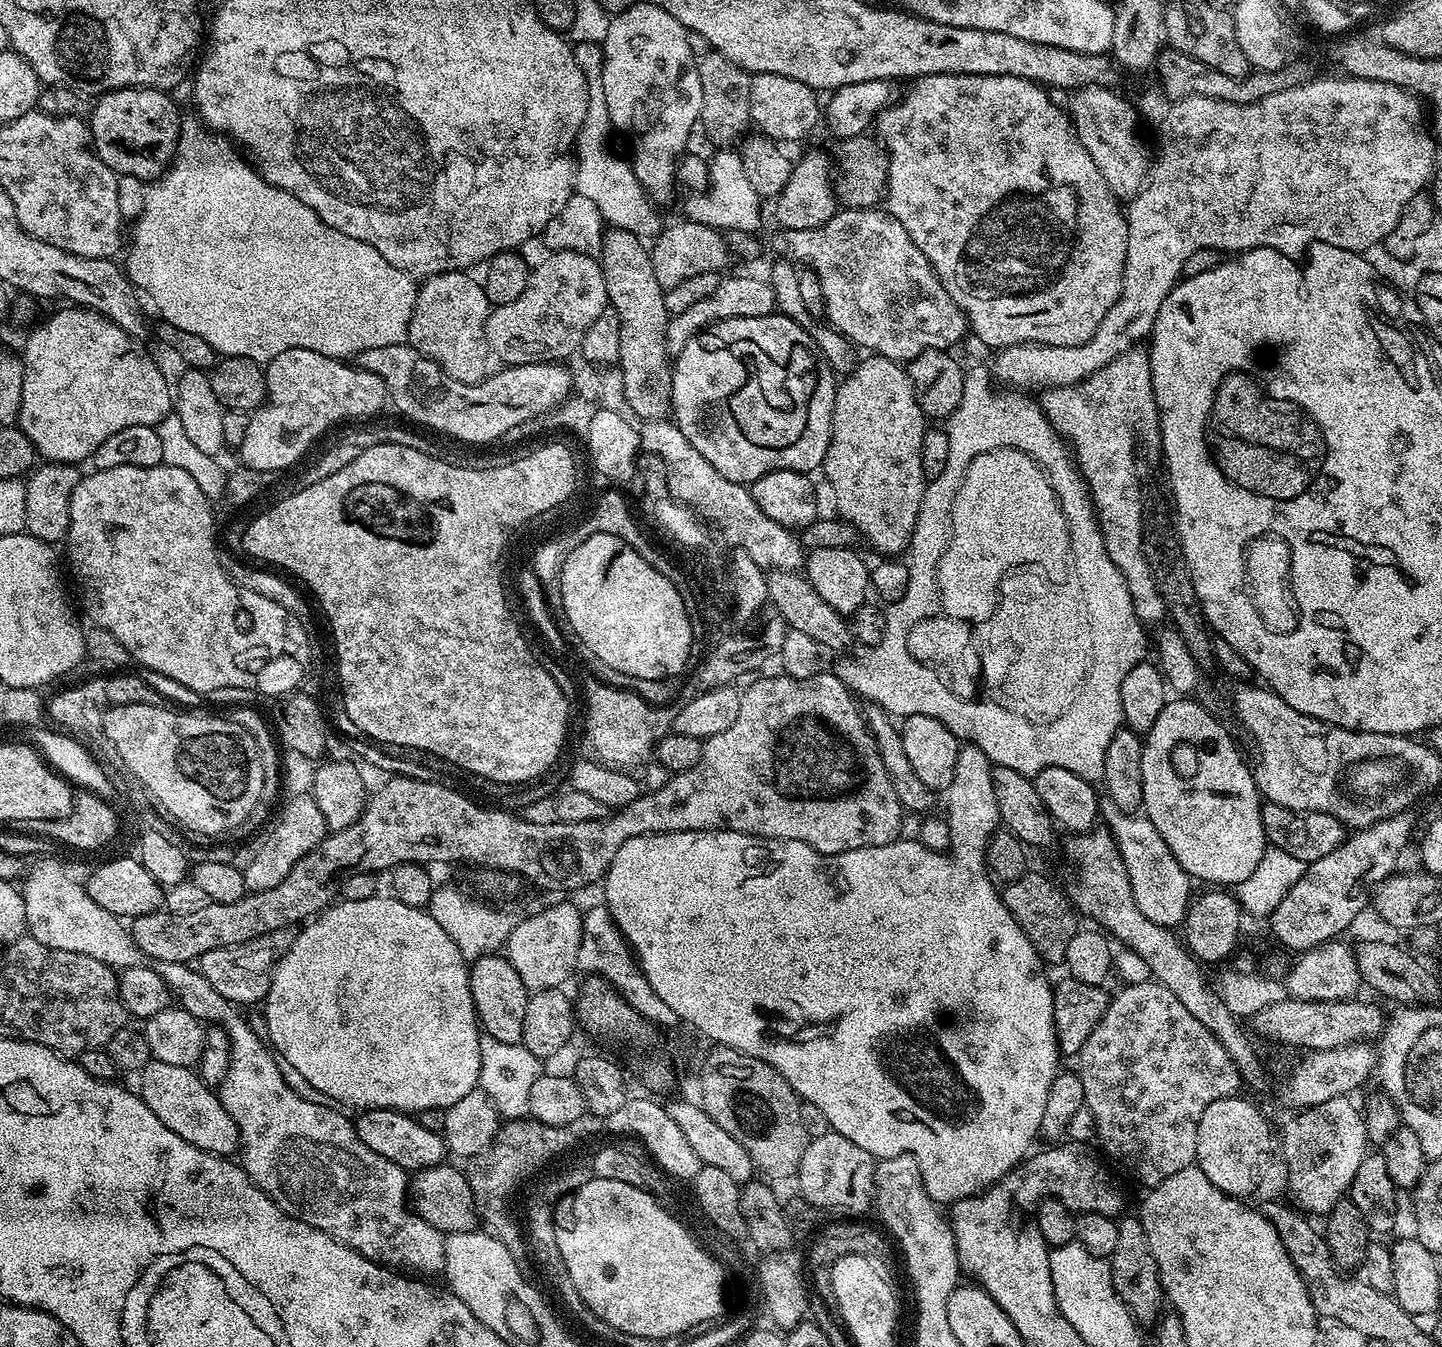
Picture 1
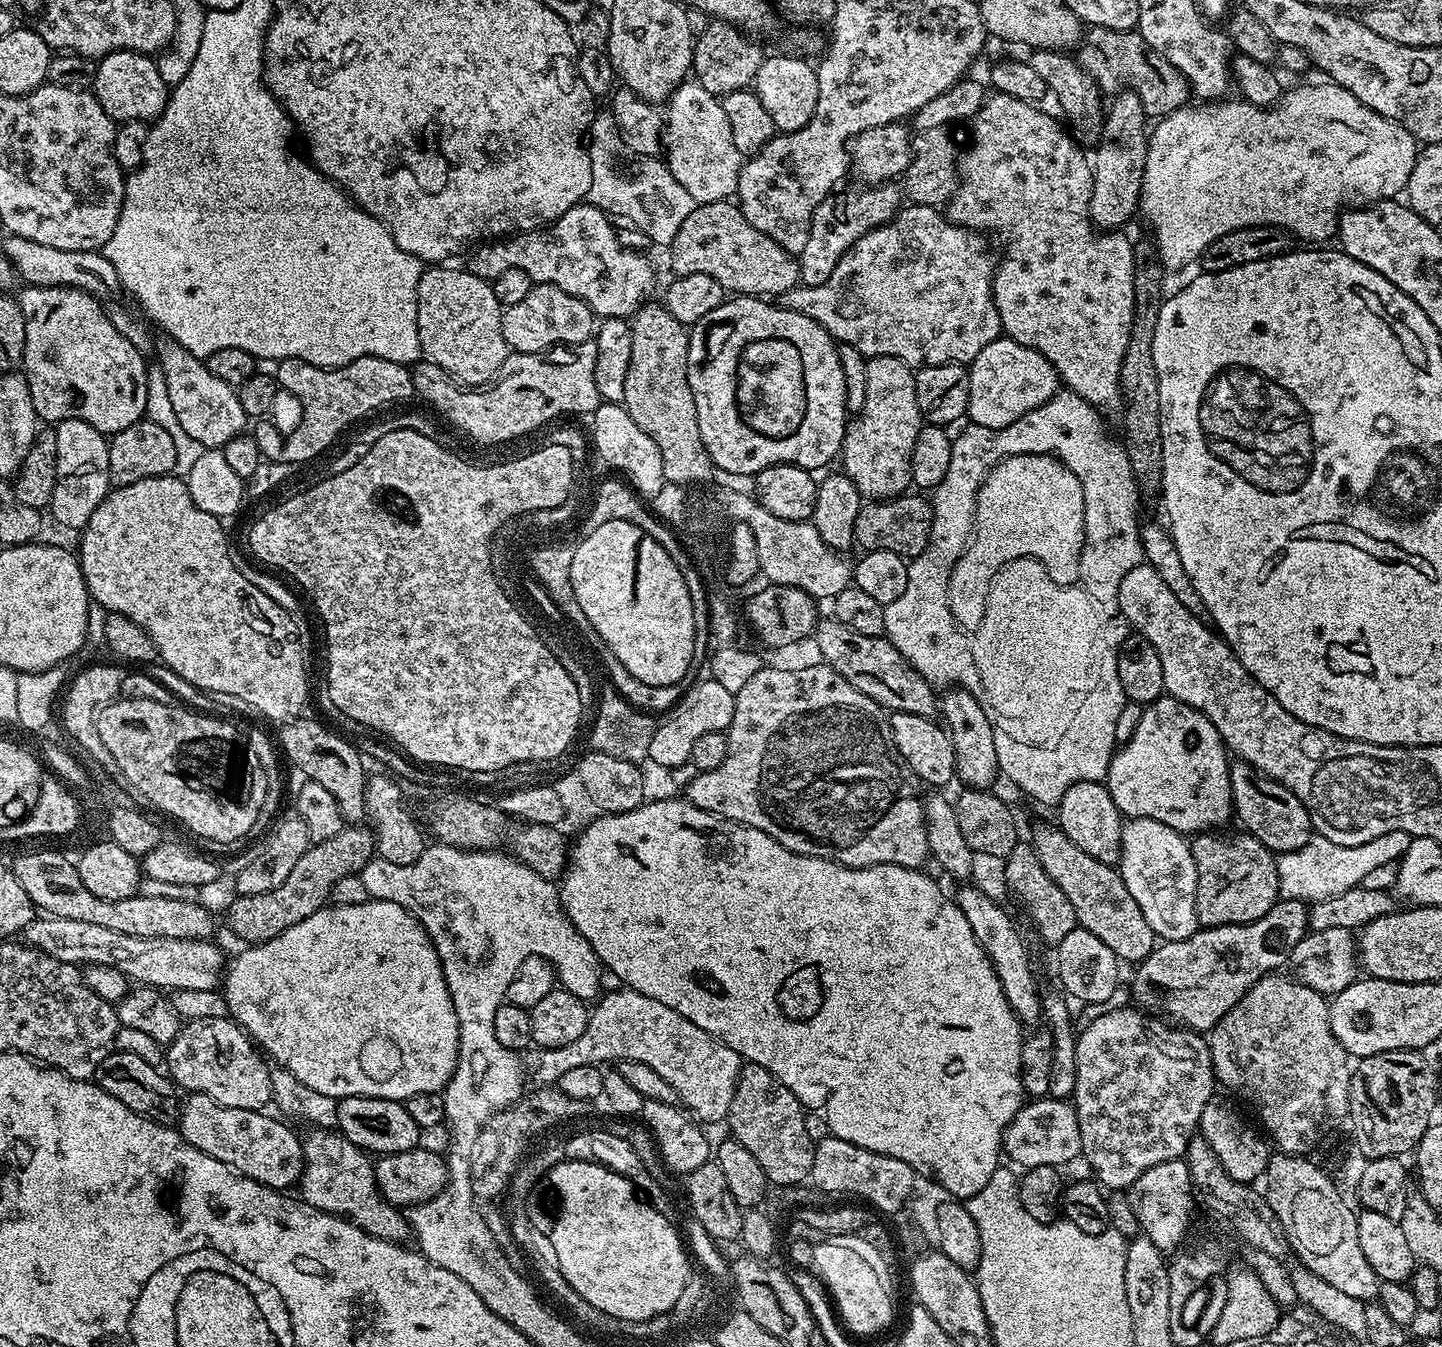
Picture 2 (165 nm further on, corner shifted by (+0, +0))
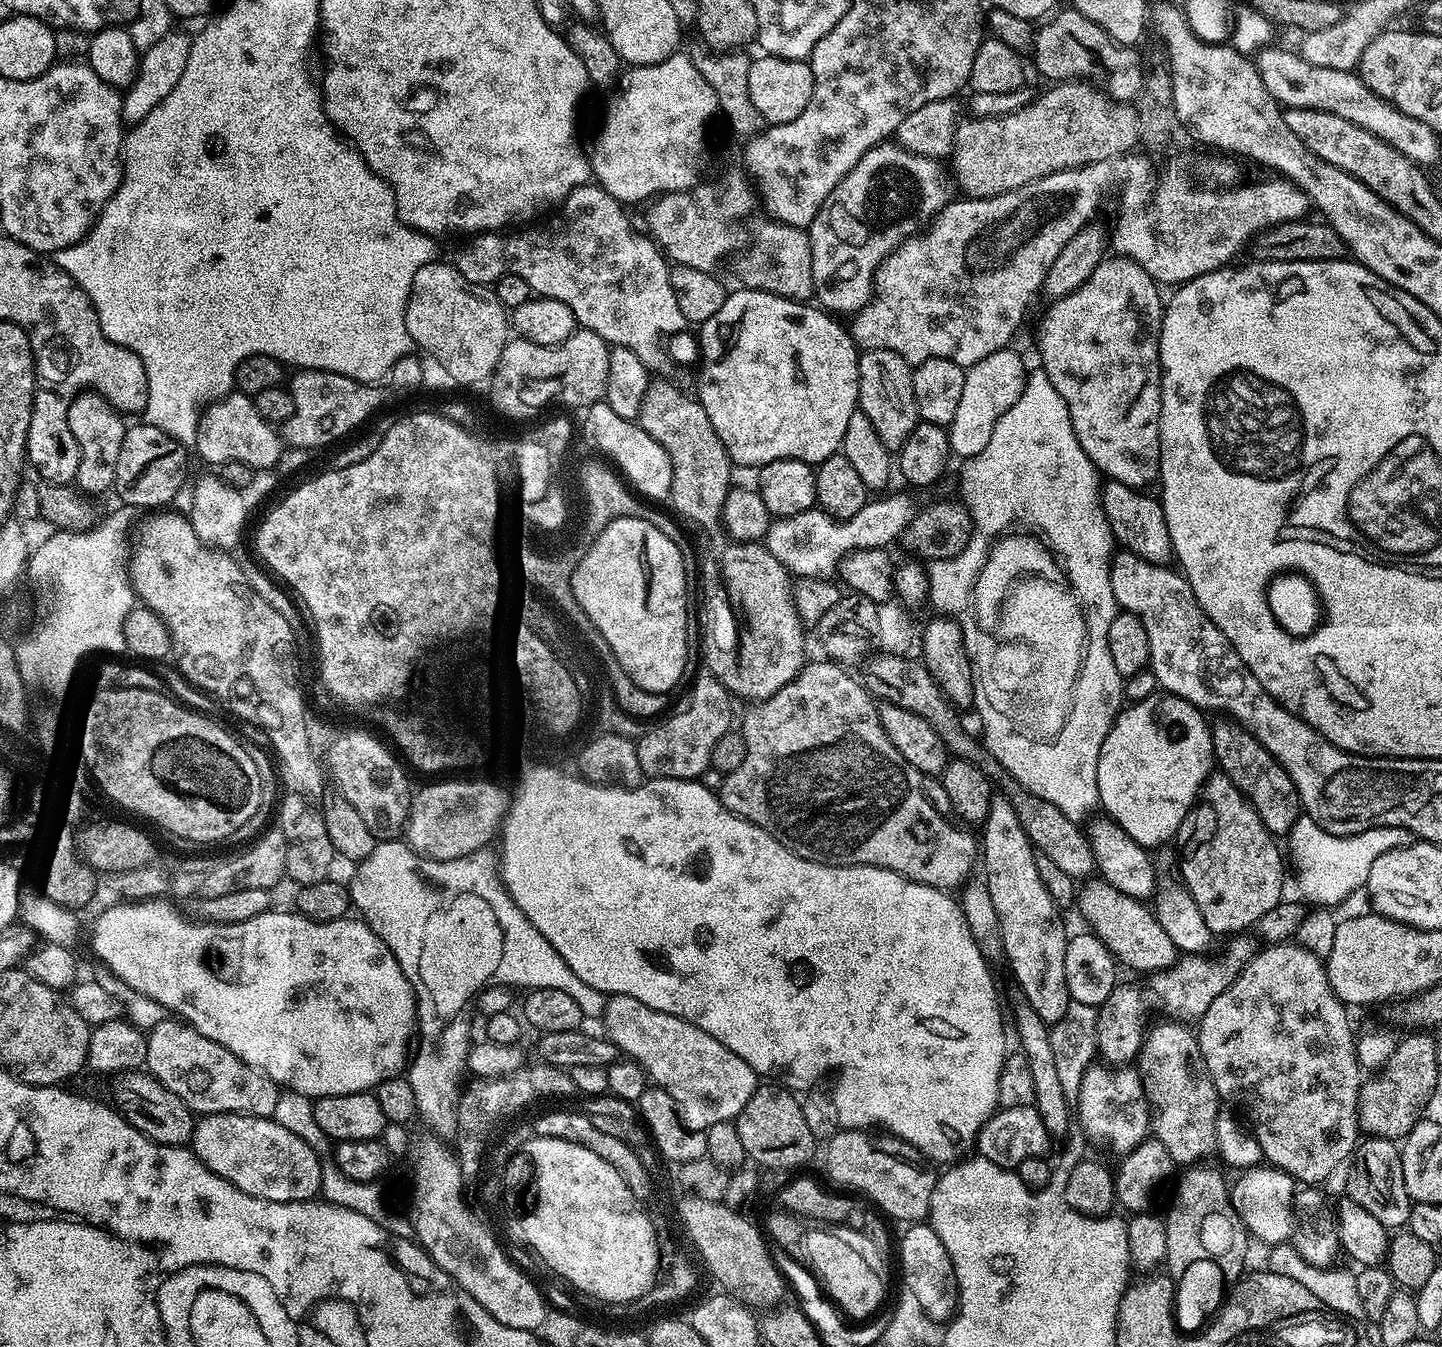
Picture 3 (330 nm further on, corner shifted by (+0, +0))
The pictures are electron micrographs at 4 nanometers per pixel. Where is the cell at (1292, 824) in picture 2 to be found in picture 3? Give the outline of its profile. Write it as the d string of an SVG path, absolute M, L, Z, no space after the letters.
M1228 718L1220 719L1224 720L1213 719L1210 724L1215 767L1225 772L1230 782L1234 782L1234 786L1244 792L1268 832L1291 833L1294 822L1302 815L1302 805L1290 774L1286 774L1286 770L1273 758L1270 750L1266 750L1266 746L1262 746L1262 742L1258 742L1258 738L1254 738L1254 734L1247 732L1239 722Z

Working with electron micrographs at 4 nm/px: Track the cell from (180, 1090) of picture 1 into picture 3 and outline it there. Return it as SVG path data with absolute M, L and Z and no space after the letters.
M242 1114L201 1115L196 1122L196 1130L190 1145L193 1153L214 1174L226 1178L238 1190L250 1194L254 1198L266 1198L270 1202L302 1202L316 1200L320 1196L322 1182L321 1157L298 1138L298 1134L290 1134L286 1126L278 1126L278 1122L266 1116L243 1116Z

